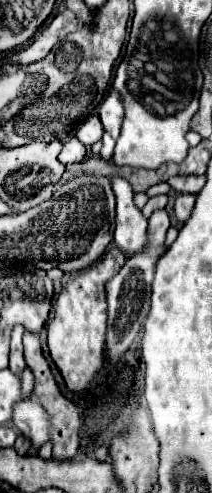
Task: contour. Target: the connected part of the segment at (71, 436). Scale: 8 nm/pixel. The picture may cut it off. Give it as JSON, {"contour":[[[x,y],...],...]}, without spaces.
{"contour":[[[25,331],[23,335],[23,345],[25,345],[25,361],[27,365],[31,367],[33,375],[35,375],[35,395],[39,399],[39,403],[47,409],[47,413],[51,415],[51,423],[53,423],[53,459],[55,461],[71,461],[77,457],[79,453],[79,427],[81,427],[81,417],[79,417],[79,411],[77,407],[61,393],[53,373],[51,373],[51,367],[47,363],[47,359],[43,357],[43,351],[41,351],[41,343],[39,343],[39,335],[37,333],[29,333]]]}

